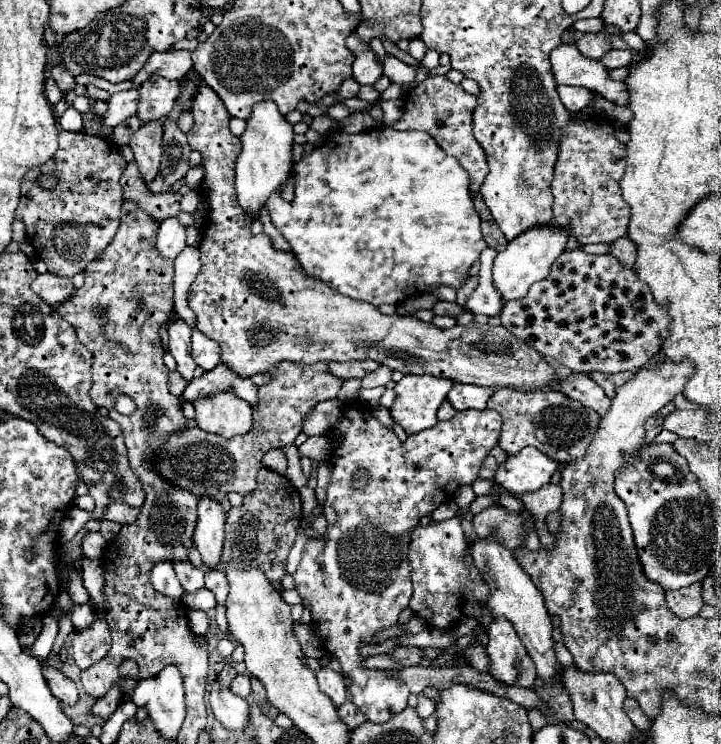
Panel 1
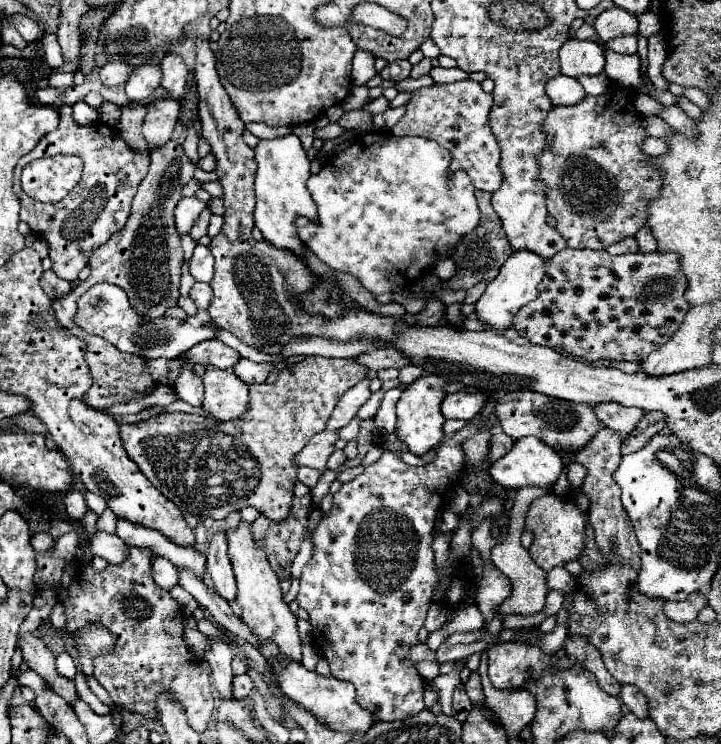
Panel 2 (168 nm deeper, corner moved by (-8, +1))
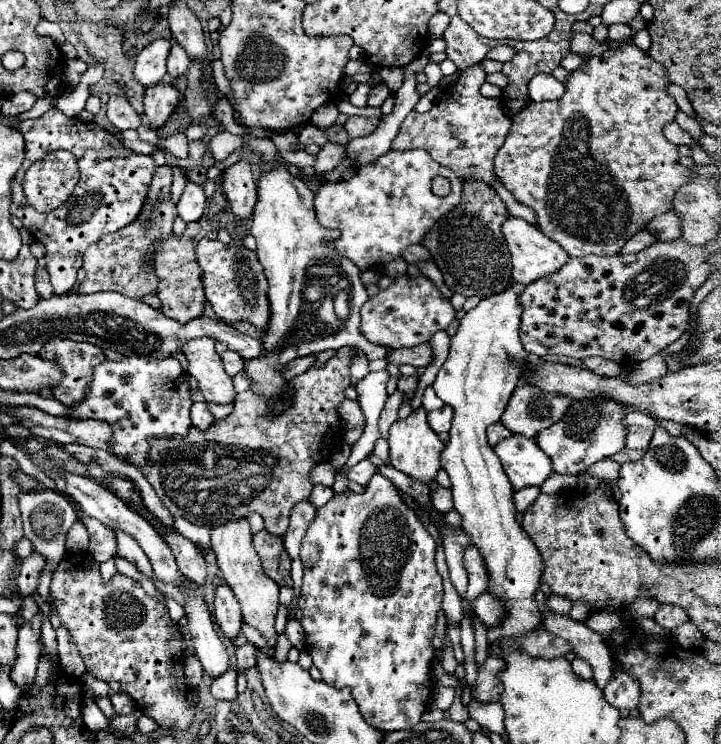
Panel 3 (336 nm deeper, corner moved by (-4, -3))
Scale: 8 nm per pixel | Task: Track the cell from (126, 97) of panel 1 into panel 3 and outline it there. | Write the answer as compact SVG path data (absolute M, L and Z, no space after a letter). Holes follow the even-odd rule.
M153 40L147 48L141 50L141 54L135 60L133 76L143 86L155 86L165 78L165 60L169 54L169 40Z

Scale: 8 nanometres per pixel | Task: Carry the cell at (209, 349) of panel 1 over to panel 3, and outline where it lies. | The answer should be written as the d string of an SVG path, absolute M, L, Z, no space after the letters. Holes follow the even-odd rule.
M219 348L219 356L223 360L223 366L225 366L225 372L229 376L235 376L237 372L241 372L245 368L245 360L233 352L233 350L227 350L227 348Z

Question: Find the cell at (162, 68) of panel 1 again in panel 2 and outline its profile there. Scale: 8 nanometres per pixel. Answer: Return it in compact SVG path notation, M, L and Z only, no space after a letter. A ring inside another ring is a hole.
M107 62L103 68L99 68L99 76L101 82L107 86L115 86L115 84L123 84L129 80L129 76L133 74L135 68L123 64L123 62Z

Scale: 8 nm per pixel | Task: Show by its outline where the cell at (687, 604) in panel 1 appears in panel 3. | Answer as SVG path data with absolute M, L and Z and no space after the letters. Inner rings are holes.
M665 604L665 606L661 606L661 608L657 610L657 614L653 616L653 620L655 620L659 626L663 626L665 630L673 630L673 628L677 628L679 624L687 622L689 616L687 616L685 610L681 610L679 606Z

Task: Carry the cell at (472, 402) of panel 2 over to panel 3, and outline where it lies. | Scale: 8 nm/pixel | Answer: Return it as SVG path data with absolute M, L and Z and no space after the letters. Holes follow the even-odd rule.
M443 406L439 410L433 410L427 414L427 420L429 420L429 426L441 434L441 432L449 432L451 428L451 422L453 422L453 408L451 406Z

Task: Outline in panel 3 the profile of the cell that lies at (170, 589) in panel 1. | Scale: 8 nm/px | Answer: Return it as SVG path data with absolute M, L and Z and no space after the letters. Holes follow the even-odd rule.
M115 530L115 532L117 532L117 554L123 556L123 558L127 558L131 564L135 564L137 570L151 580L155 574L153 574L151 562L145 556L145 552L141 550L141 546L129 534L125 534L121 530Z

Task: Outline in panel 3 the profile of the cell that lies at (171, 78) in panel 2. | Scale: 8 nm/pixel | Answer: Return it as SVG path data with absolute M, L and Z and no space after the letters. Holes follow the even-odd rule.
M175 42L175 44L171 46L169 58L167 58L167 74L169 74L171 78L179 78L179 76L183 76L183 74L187 72L189 64L191 64L189 56L187 56L185 50Z

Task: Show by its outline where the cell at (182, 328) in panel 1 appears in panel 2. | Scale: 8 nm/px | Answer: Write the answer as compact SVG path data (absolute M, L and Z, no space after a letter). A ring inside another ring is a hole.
M185 364L181 370L181 376L175 384L175 392L181 400L189 402L191 406L199 408L203 404L203 386L201 386L201 378L191 372L191 364Z

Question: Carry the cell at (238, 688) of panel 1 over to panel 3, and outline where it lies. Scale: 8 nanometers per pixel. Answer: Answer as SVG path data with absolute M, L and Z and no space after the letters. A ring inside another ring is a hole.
M227 670L217 680L213 680L211 692L217 700L235 700L237 698L237 672Z

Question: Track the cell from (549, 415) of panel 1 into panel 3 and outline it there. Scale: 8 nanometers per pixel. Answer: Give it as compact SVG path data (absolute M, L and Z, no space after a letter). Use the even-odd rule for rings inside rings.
M521 384L513 390L509 404L501 416L501 424L513 434L537 438L537 434L559 422L571 400L565 396L553 396L537 392L535 386Z

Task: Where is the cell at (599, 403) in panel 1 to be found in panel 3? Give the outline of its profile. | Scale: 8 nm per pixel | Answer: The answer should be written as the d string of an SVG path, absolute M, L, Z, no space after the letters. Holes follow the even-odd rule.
M629 412L629 414L625 414L625 426L629 426L629 434L625 438L625 448L641 450L641 448L649 446L657 422L647 414Z

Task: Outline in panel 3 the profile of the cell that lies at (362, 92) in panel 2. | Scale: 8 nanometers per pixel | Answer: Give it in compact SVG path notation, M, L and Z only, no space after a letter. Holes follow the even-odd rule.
M327 142L325 146L321 146L321 150L317 154L315 170L317 172L331 172L333 168L337 168L341 164L343 158L345 158L345 146L337 144L337 142Z

